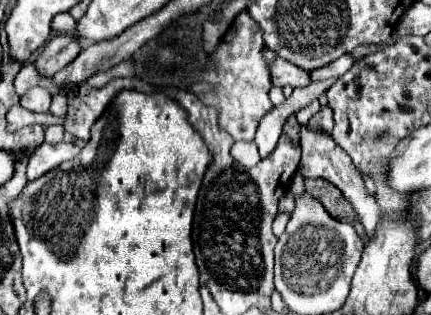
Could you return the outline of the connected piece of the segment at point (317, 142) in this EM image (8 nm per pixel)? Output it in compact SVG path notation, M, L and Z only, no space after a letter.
M306 124L300 126L300 146L302 146L302 162L300 162L298 170L304 174L304 178L324 178L324 180L332 182L336 188L340 188L342 194L346 196L346 200L352 202L354 210L358 212L360 222L364 224L368 236L372 236L372 232L376 228L376 222L380 218L380 210L378 210L378 206L374 202L374 196L370 196L364 190L364 180L358 174L358 170L354 168L354 164L348 158L348 154L332 140L332 136L328 132L312 130Z

